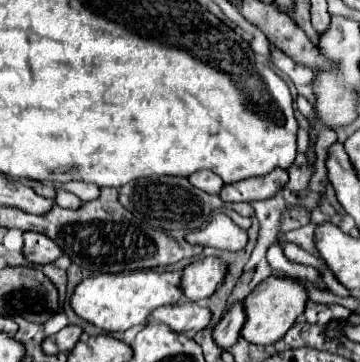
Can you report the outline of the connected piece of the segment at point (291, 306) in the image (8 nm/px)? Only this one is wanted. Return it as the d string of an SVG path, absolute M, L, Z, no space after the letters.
M272 274L270 278L266 278L266 282L260 282L246 298L246 326L242 328L242 336L248 338L248 342L264 346L274 344L290 330L290 326L296 324L298 316L304 314L306 300L310 300L306 286L302 286L294 278Z

